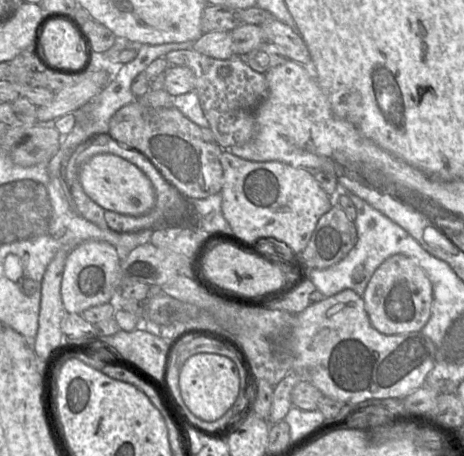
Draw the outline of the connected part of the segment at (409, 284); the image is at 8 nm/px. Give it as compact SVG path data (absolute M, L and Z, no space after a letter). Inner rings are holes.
M395 254L372 275L362 296L372 326L384 335L421 331L428 322L433 302L432 284L423 269L411 258Z

